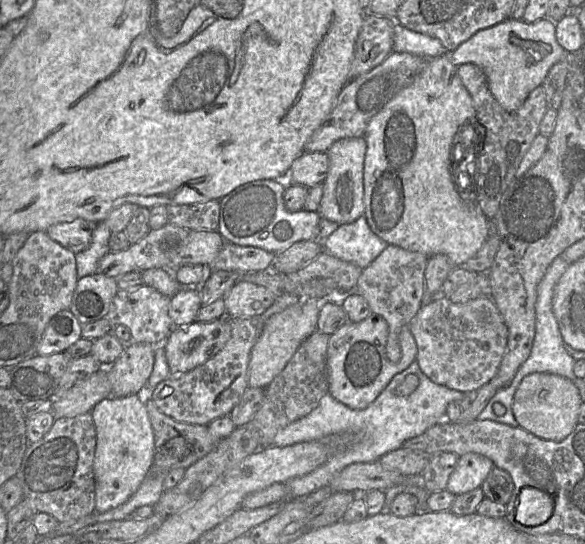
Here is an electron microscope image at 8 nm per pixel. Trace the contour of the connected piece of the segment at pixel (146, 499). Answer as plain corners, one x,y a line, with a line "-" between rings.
152,467
139,488
123,504
104,513
96,513
96,522
124,520
138,507
154,506
163,492
163,481
166,474
152,472

